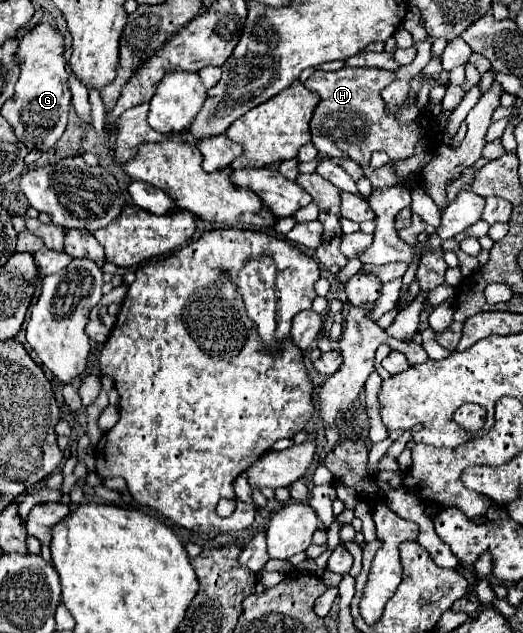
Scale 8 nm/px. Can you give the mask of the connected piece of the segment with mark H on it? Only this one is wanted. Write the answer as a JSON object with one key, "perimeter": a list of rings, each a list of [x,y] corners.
{"perimeter":[[[343,67],[339,71],[315,71],[307,81],[305,87],[319,95],[319,103],[313,111],[313,119],[309,123],[313,145],[319,149],[319,153],[325,153],[333,159],[347,157],[357,161],[365,175],[371,179],[373,189],[383,189],[397,183],[397,175],[393,171],[393,165],[387,163],[379,167],[377,171],[371,169],[369,161],[375,151],[385,151],[391,161],[407,159],[413,155],[415,143],[419,139],[425,139],[431,149],[437,149],[435,143],[439,143],[439,133],[433,129],[431,119],[419,115],[417,121],[409,125],[399,125],[395,115],[385,113],[385,103],[381,99],[381,91],[395,79],[393,71],[385,69],[369,69],[369,67]]]}

